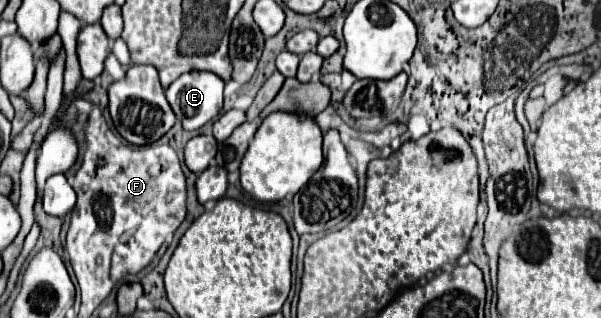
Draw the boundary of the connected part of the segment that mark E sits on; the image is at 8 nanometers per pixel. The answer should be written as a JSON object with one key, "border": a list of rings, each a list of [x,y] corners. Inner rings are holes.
{"border":[[[211,71],[183,73],[167,87],[167,101],[187,131],[197,131],[223,109],[223,79]]]}

